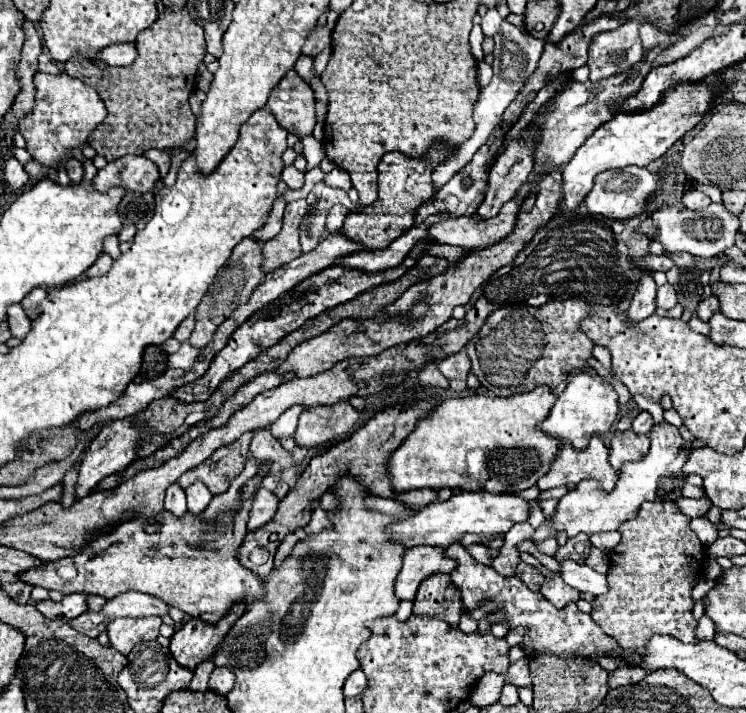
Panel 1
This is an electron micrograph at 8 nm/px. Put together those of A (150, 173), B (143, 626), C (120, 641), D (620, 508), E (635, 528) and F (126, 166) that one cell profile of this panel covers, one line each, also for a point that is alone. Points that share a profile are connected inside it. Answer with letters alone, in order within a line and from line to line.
A F
B C
D
E

